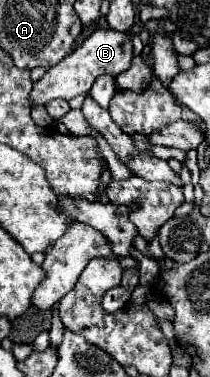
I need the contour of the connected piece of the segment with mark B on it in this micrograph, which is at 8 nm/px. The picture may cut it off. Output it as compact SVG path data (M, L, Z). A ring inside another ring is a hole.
M96 29L96 33L92 33L80 47L76 47L66 59L62 59L58 65L50 67L46 71L46 75L34 83L34 89L30 93L30 101L38 103L38 105L46 105L52 99L72 99L76 95L88 93L92 83L100 77L100 75L112 75L118 77L122 71L126 71L132 63L134 57L134 47L132 41L128 39L128 33L120 33L120 31L106 31L106 29Z

